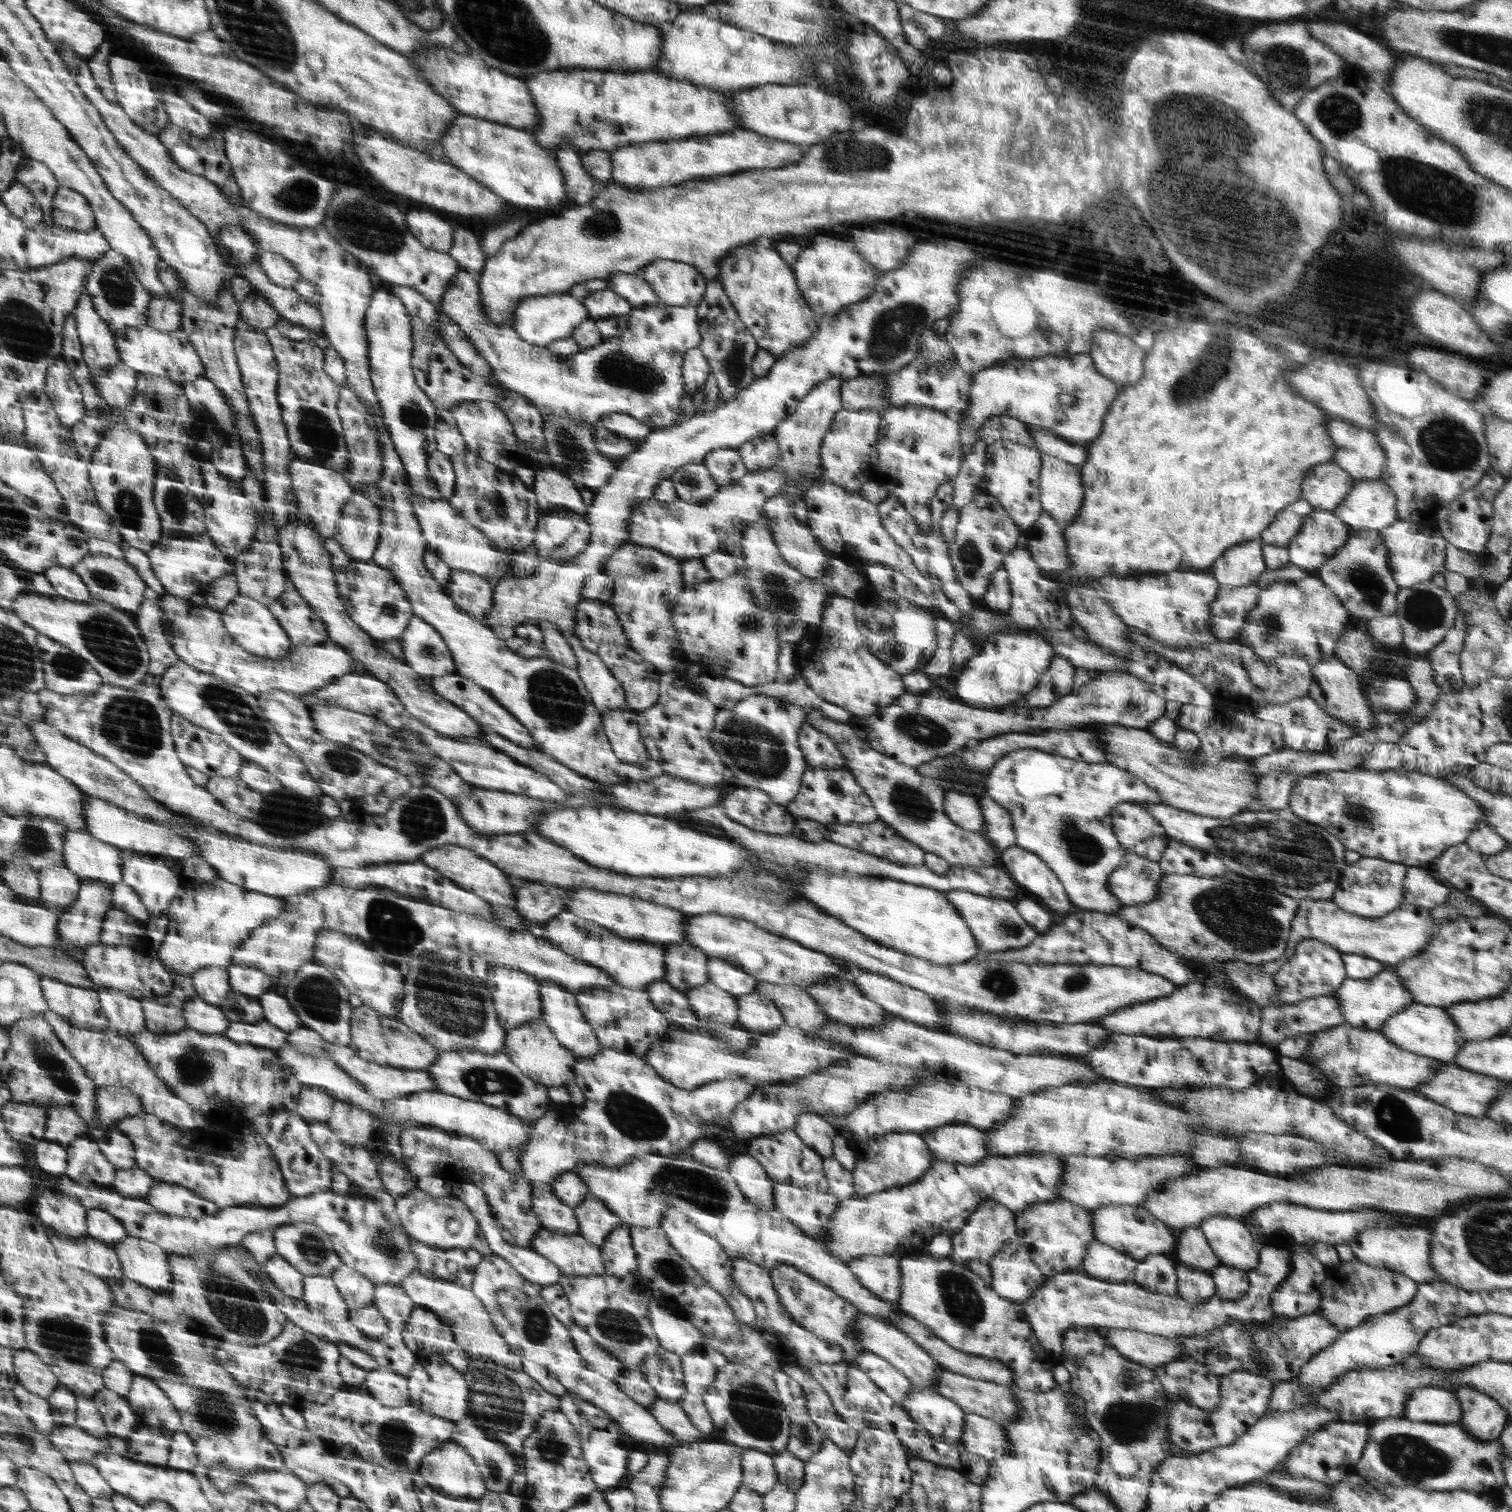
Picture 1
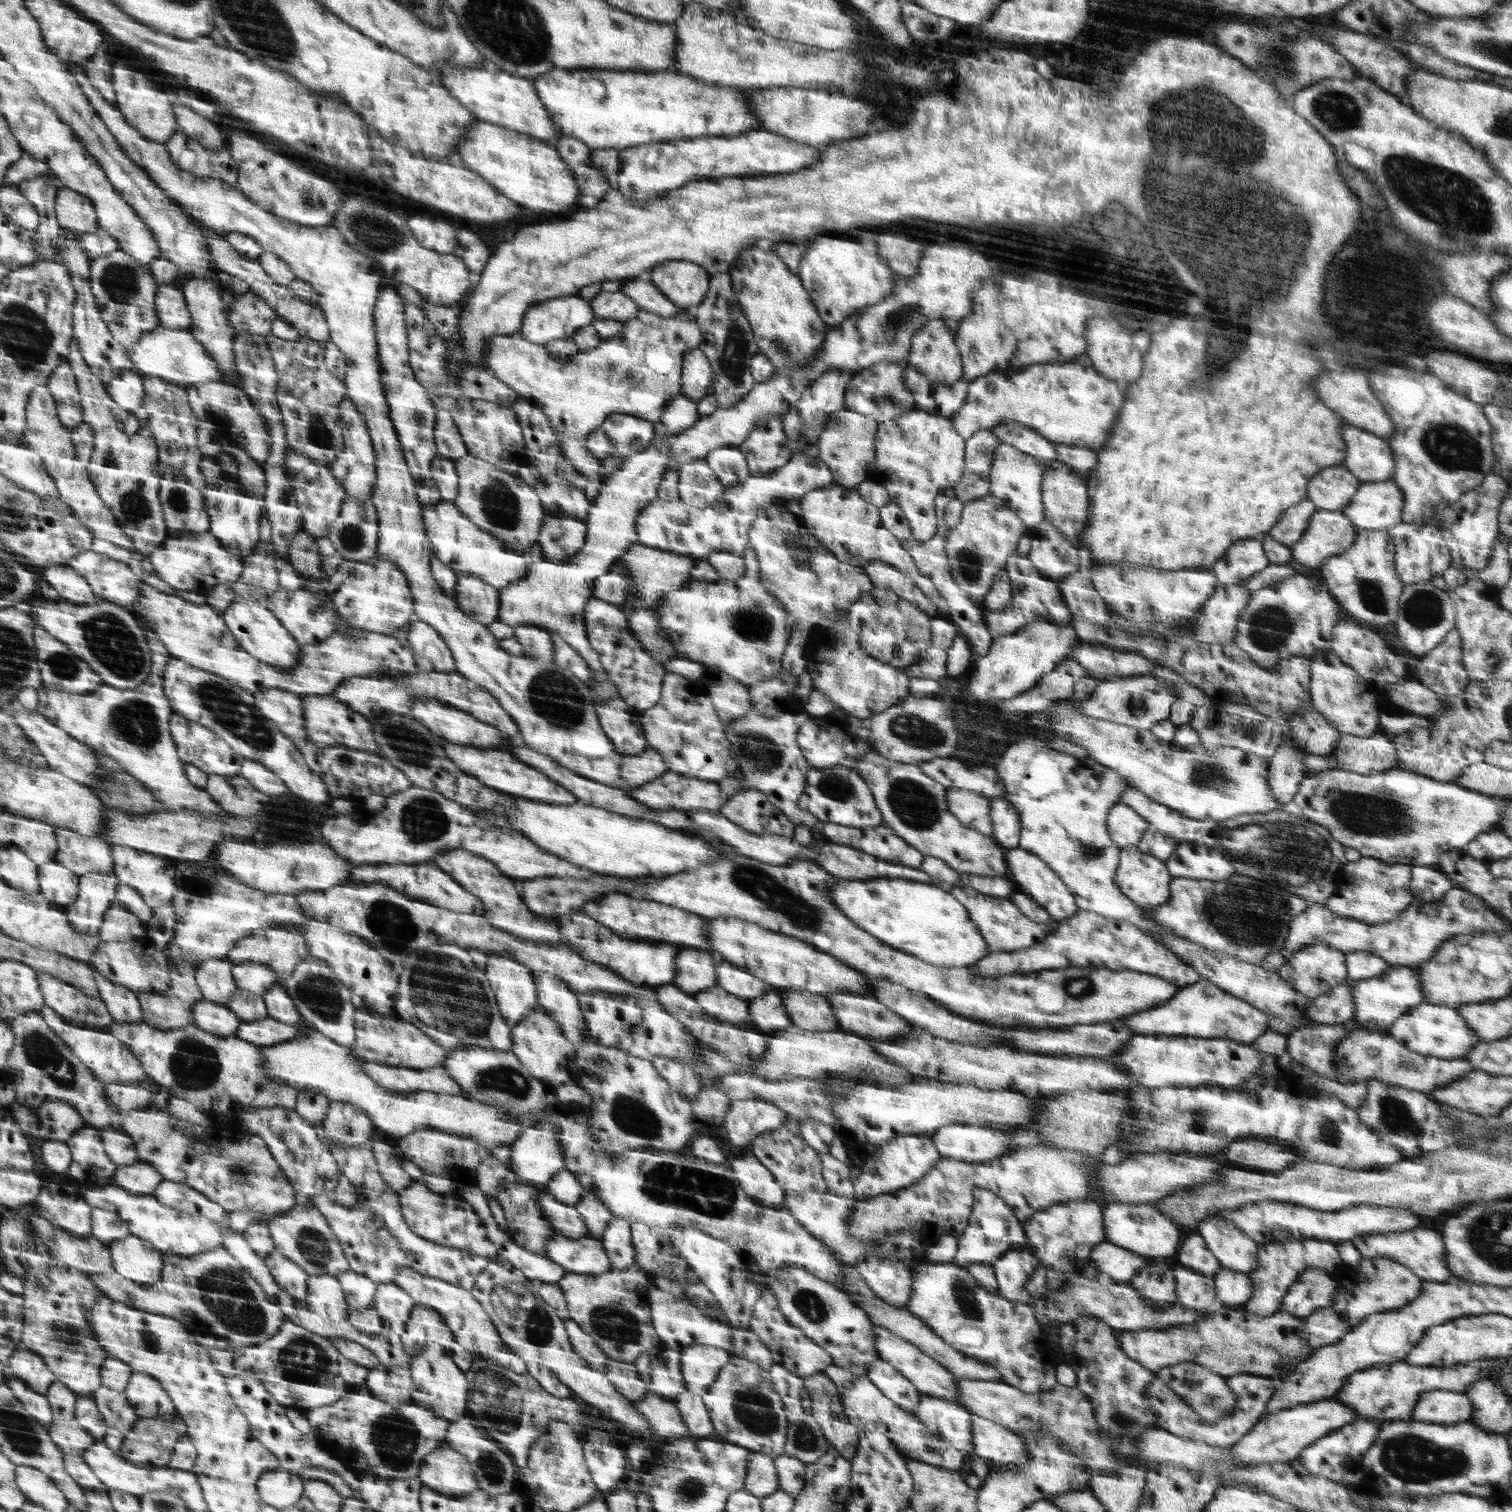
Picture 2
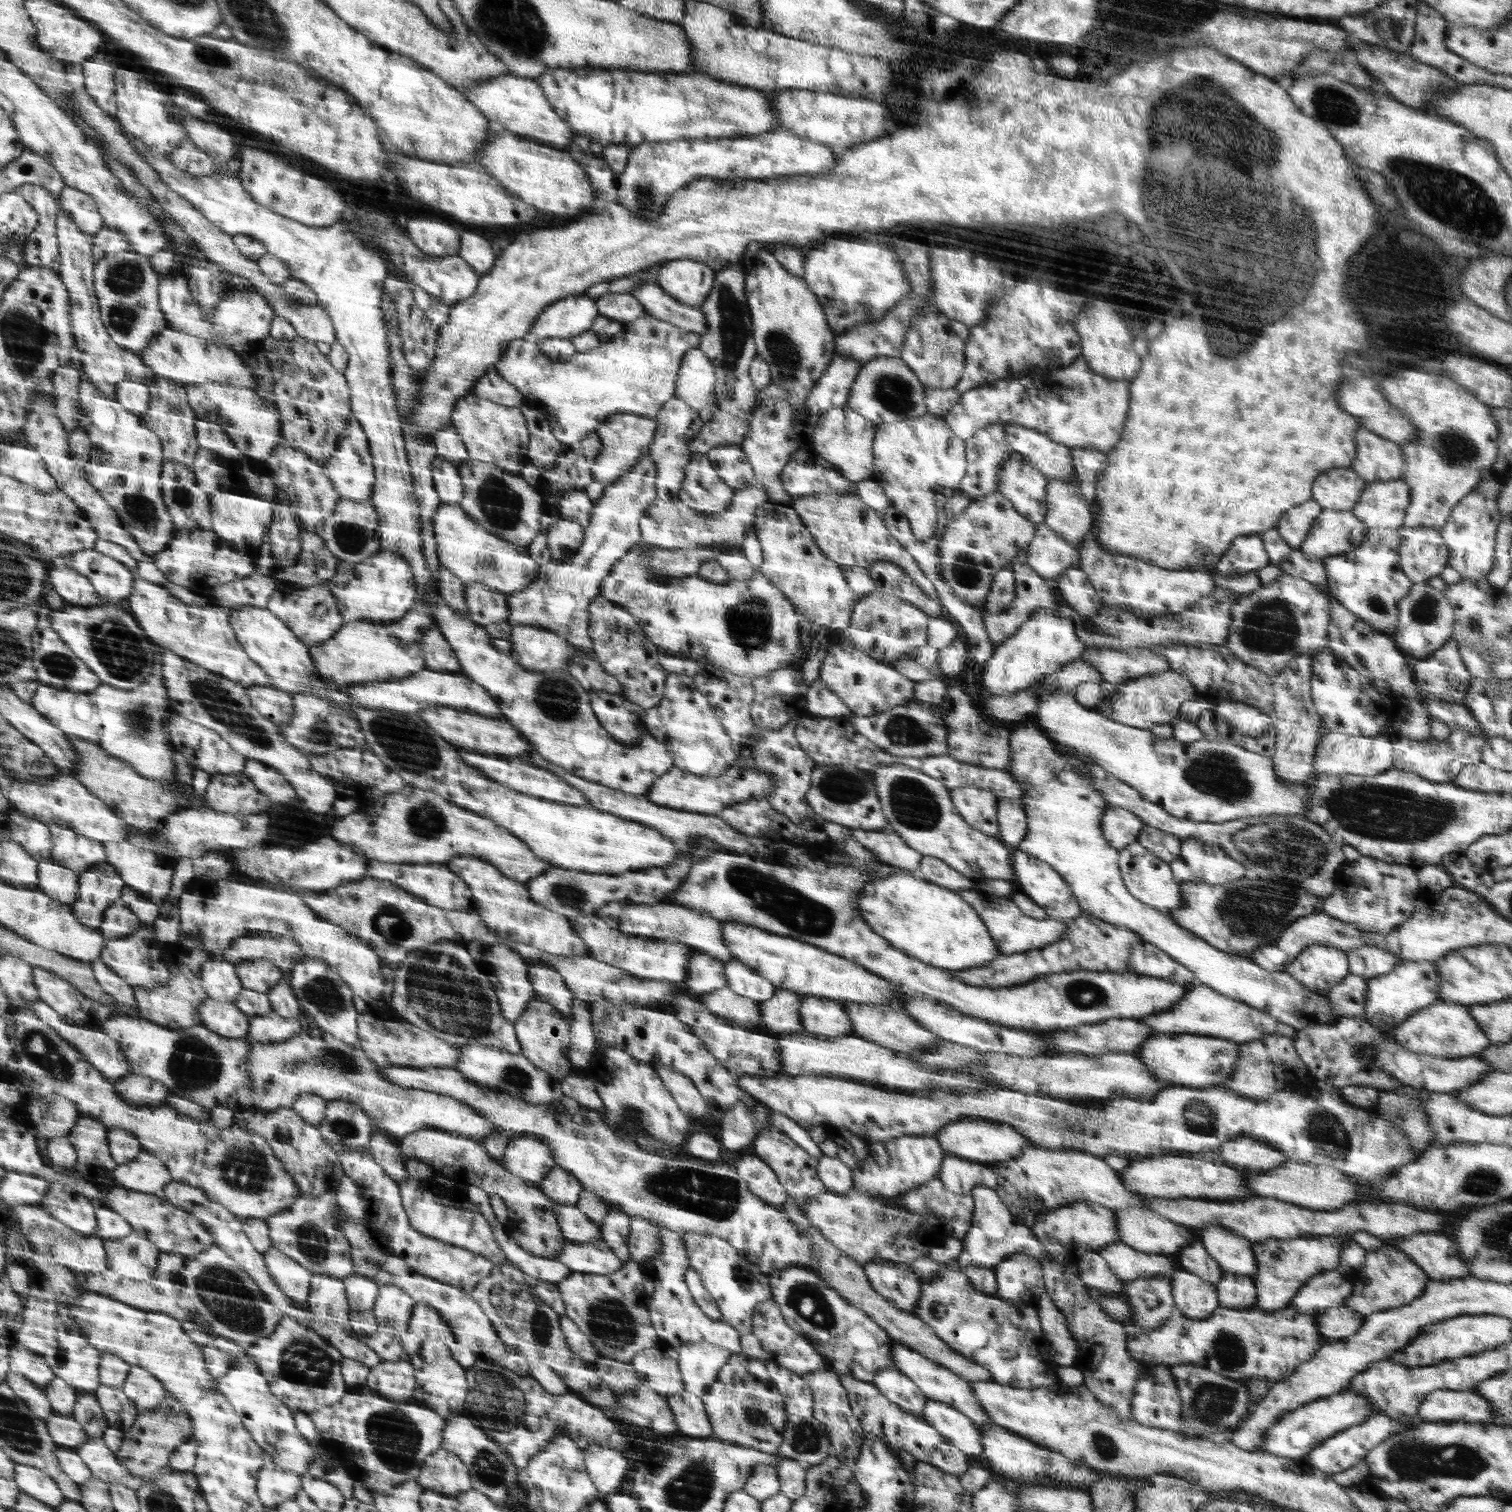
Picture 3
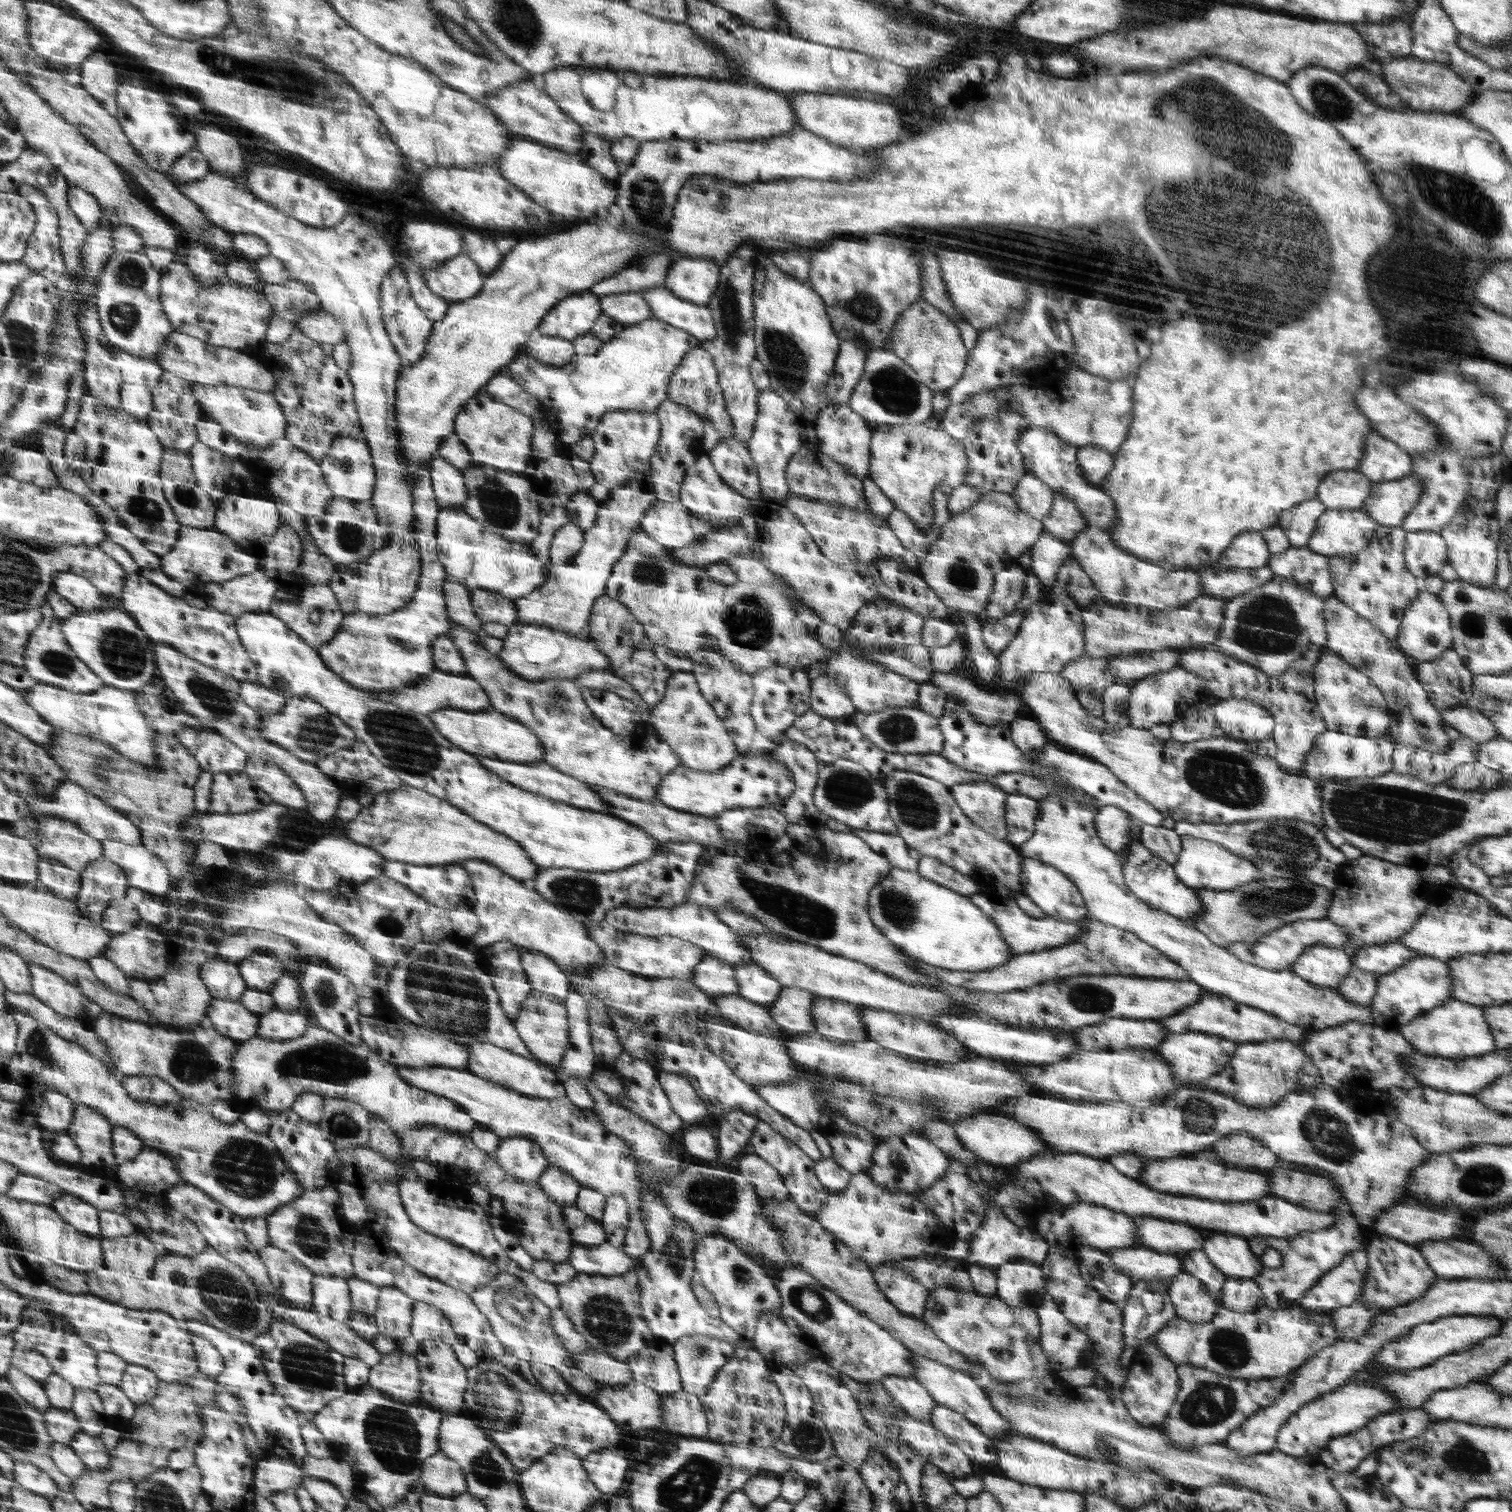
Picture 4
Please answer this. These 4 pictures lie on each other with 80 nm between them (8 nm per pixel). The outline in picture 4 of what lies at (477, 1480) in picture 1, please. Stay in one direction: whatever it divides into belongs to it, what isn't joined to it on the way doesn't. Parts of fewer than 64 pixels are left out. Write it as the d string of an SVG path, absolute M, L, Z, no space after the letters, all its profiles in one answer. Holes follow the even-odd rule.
M442 1452L433 1454L424 1462L421 1470L422 1478L416 1482L416 1496L418 1502L422 1496L438 1494L442 1497L456 1498L456 1494L466 1492L466 1478L463 1468L454 1459Z

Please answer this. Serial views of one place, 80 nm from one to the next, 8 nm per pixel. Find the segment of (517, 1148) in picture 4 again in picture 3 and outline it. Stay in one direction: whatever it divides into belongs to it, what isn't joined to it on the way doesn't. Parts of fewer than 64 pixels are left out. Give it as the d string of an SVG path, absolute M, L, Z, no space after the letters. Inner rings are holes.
M522 1135L516 1139L510 1139L506 1145L506 1151L504 1151L504 1157L499 1160L521 1179L537 1185L544 1180L555 1165L557 1166L555 1159L550 1154L550 1148L542 1142L540 1137L538 1135Z

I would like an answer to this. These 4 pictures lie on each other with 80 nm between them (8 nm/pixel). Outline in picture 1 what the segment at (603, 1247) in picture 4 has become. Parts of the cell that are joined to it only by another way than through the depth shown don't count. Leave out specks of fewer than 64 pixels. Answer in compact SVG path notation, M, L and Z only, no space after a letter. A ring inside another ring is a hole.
M544 1228L530 1249L556 1264L564 1276L605 1274L600 1246L588 1242L581 1234L561 1235Z

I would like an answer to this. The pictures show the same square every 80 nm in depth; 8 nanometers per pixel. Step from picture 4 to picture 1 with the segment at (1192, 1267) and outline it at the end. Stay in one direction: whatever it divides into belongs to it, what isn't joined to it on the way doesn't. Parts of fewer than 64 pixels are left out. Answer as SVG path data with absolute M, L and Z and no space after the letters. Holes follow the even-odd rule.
M1199 1227L1178 1231L1175 1260L1209 1272L1221 1264Z

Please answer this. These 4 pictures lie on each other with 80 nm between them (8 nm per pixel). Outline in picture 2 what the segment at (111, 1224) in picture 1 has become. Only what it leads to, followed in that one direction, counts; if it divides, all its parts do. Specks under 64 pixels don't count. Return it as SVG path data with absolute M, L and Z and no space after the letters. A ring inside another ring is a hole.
M104 1208L94 1209L92 1236L102 1242L111 1243L114 1240L124 1240L130 1235L132 1235L130 1223L119 1214Z

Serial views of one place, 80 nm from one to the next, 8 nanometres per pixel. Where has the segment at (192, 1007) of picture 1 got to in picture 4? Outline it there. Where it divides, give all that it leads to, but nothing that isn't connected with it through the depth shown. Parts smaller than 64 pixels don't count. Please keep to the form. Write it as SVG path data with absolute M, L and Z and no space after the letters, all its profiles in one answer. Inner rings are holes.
M215 999L210 1006L209 1023L228 1039L244 1042L259 1036L261 1018L239 1001Z

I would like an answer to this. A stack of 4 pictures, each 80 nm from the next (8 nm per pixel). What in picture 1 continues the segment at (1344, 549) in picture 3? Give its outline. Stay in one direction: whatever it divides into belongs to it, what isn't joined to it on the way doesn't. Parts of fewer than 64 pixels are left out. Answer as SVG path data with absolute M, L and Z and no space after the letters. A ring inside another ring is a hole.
M1315 508L1286 547L1290 563L1305 571L1320 569L1346 544L1351 534L1350 528L1333 511Z

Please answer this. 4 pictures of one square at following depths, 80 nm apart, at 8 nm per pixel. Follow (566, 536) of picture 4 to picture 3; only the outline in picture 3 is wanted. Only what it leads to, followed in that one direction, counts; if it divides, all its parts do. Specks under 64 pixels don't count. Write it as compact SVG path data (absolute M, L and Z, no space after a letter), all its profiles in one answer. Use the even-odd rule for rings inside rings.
M558 520L546 532L546 543L554 562L569 562L583 545L585 528L572 520Z

